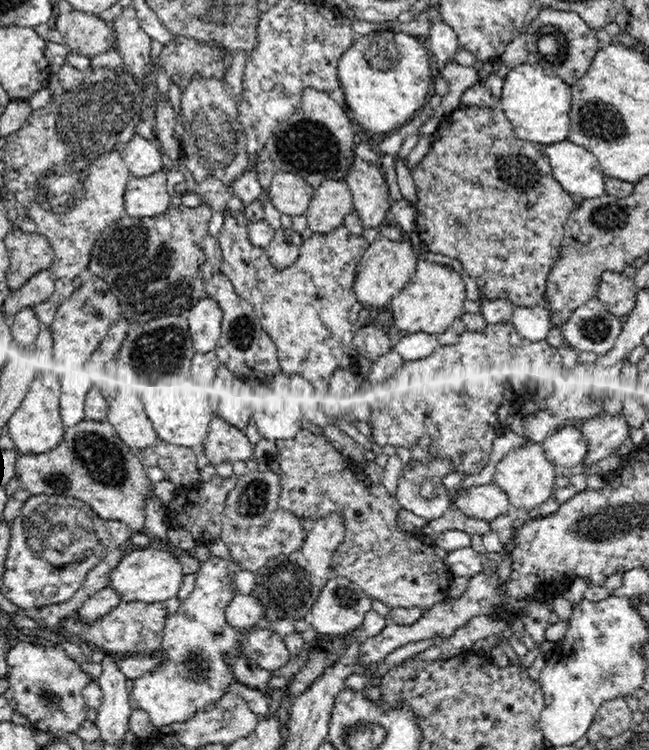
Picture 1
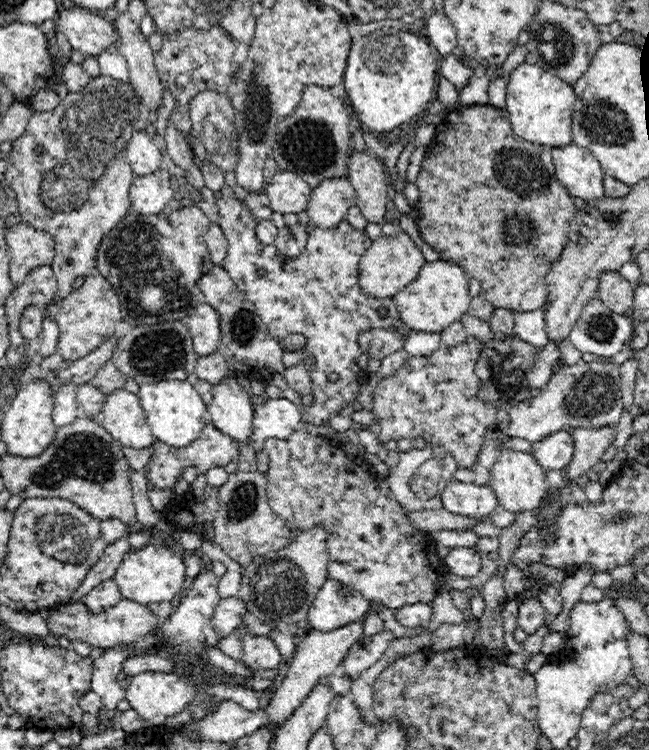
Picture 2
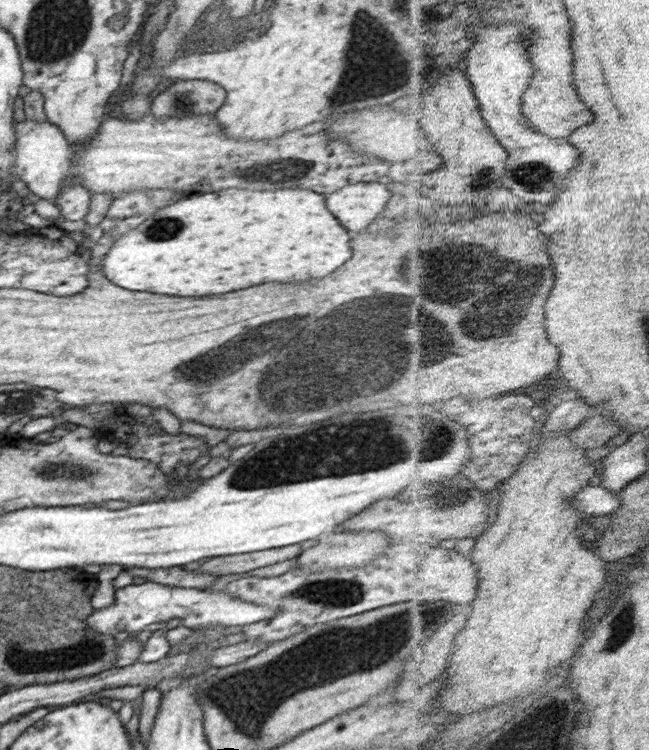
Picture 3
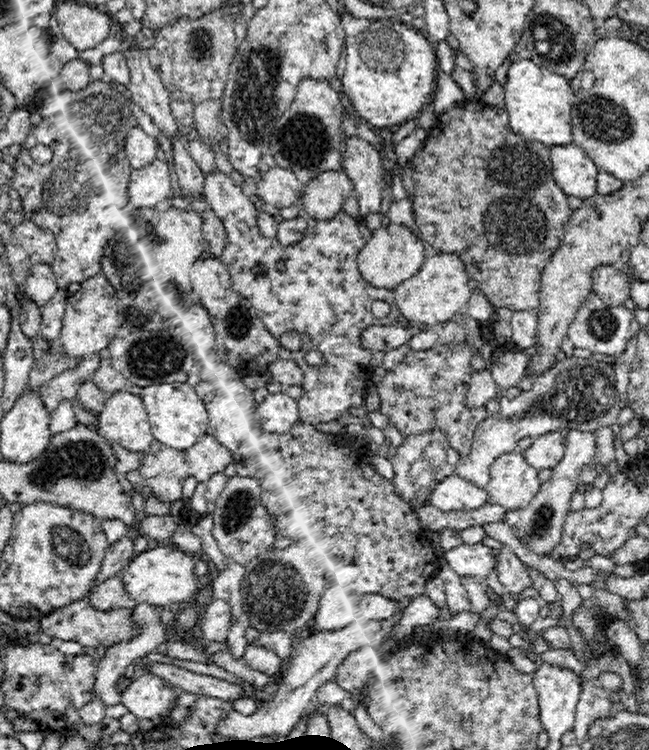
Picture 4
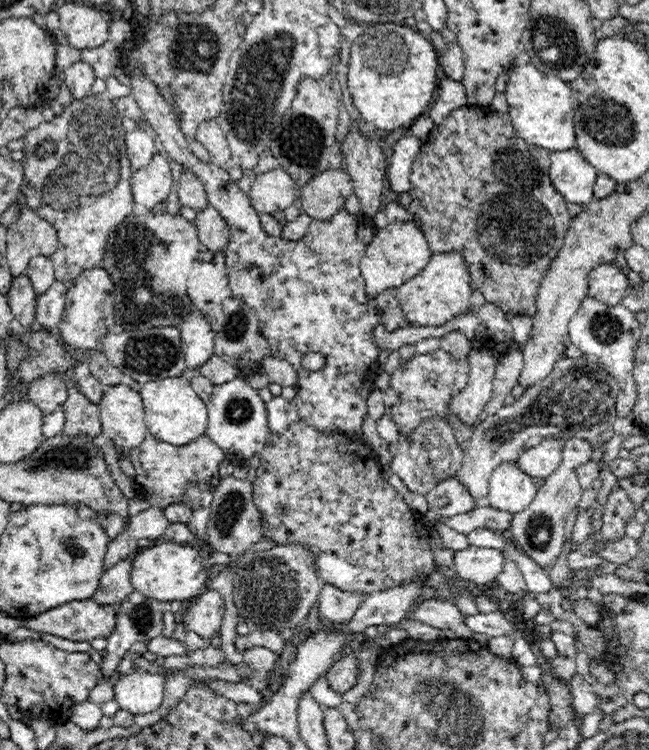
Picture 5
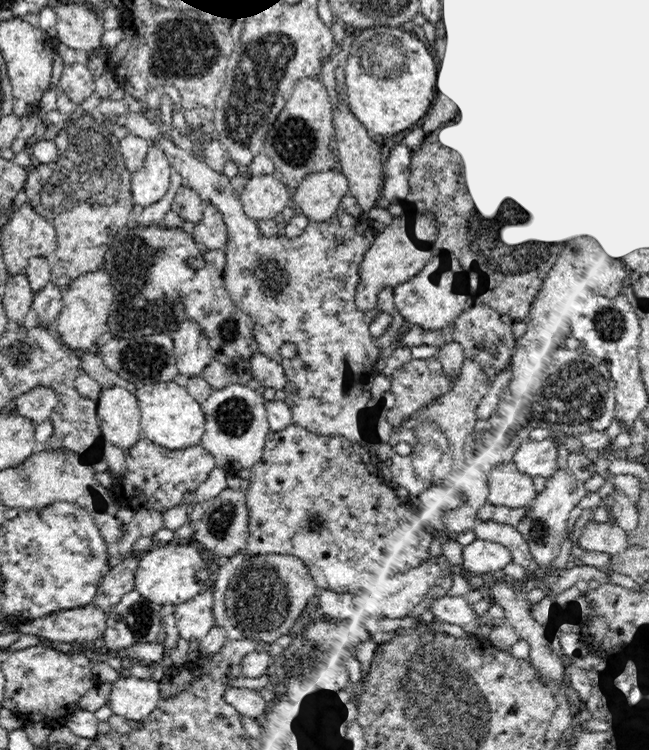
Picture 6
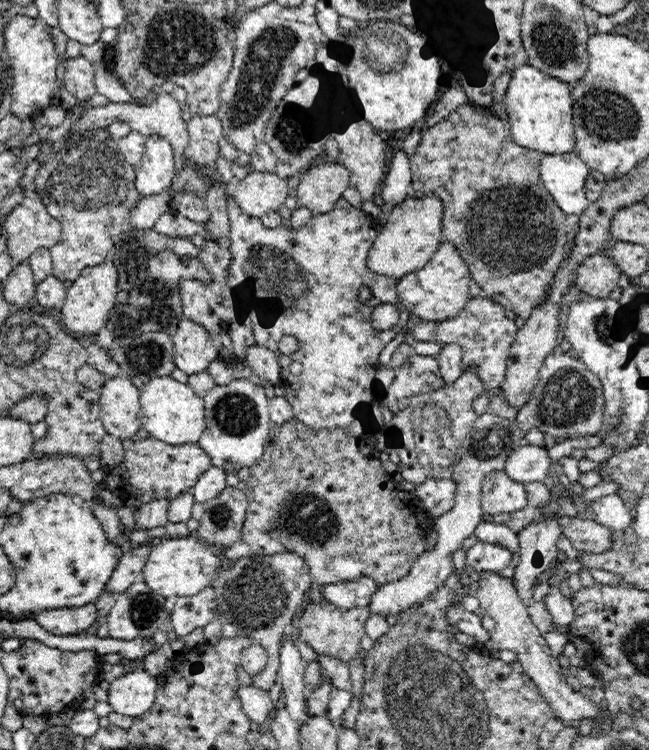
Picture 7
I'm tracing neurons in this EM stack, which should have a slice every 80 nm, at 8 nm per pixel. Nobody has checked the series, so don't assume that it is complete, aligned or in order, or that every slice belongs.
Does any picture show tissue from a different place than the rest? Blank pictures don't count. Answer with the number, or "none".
3

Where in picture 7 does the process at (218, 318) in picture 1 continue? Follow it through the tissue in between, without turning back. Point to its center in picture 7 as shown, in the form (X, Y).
(193, 349)

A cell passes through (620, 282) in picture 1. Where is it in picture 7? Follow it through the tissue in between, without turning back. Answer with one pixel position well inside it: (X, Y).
(598, 276)

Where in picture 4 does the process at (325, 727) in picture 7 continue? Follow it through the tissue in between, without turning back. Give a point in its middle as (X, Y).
(351, 742)

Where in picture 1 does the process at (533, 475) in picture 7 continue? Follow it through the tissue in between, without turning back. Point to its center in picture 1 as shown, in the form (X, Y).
(569, 446)

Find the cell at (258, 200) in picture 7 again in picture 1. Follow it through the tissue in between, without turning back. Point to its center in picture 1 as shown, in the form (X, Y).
(290, 195)

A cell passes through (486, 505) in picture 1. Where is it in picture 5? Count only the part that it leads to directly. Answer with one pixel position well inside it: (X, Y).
(458, 500)

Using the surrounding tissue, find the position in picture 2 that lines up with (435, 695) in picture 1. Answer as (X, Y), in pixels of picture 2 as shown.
(431, 695)

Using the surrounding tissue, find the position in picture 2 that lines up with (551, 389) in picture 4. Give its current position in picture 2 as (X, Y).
(553, 392)

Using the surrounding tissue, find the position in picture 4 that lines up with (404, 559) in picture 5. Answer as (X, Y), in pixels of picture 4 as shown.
(402, 556)

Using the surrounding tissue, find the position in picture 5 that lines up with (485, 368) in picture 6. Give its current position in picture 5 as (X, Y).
(488, 363)

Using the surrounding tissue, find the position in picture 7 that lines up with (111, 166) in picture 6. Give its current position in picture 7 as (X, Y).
(114, 161)

